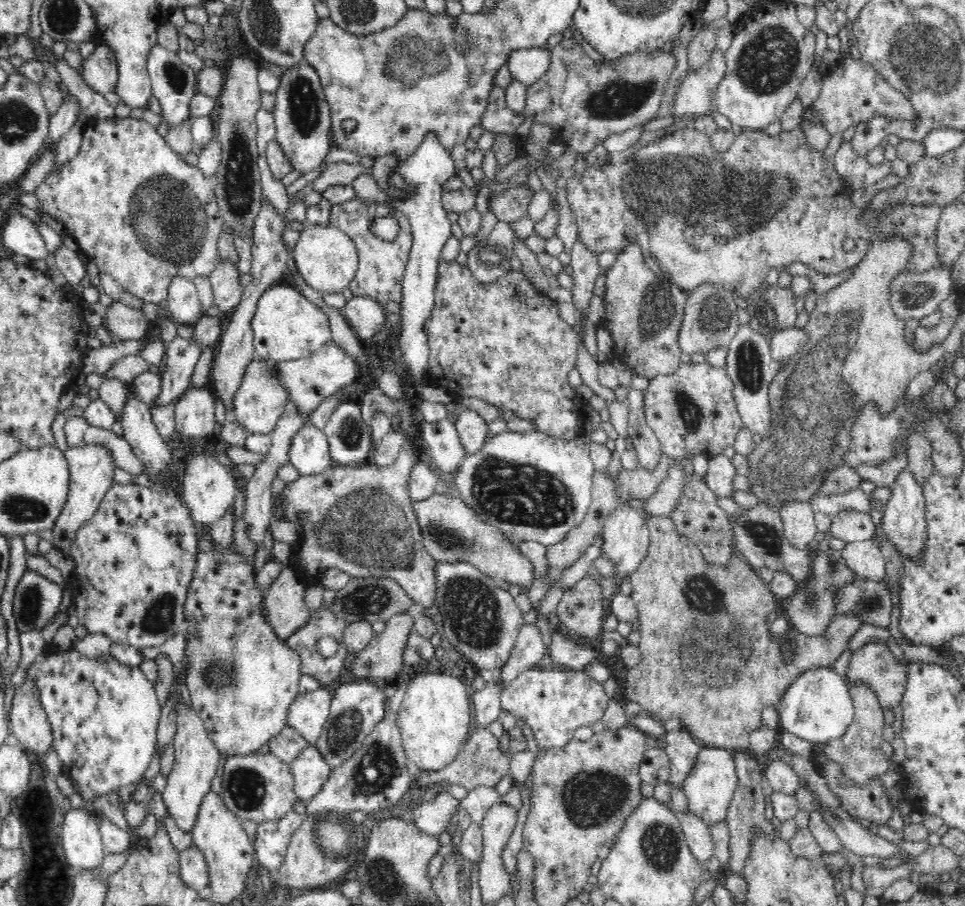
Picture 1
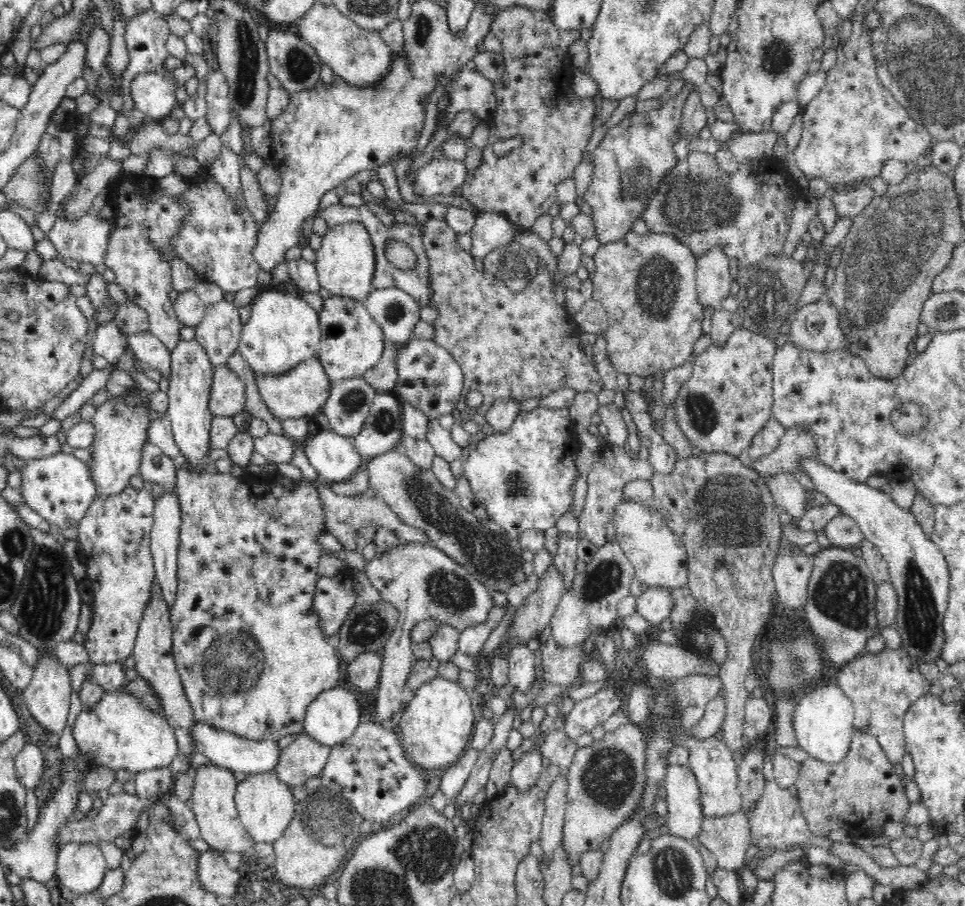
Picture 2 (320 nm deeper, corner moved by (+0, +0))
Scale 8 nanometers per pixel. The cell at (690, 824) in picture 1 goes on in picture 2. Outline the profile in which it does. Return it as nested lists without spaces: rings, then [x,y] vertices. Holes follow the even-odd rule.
[[[670,765],[664,776],[668,815],[666,826],[670,834],[690,841],[702,832],[701,794],[688,765]]]

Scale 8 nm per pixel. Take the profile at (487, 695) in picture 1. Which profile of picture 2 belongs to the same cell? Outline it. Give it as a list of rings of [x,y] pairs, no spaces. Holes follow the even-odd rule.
[[[470,748],[466,752],[464,751],[455,763],[447,767],[446,772],[441,777],[439,789],[444,793],[444,796],[446,796],[450,803],[453,802],[452,798],[456,798],[458,792],[464,788],[464,784],[470,778],[472,769],[481,752],[482,750]]]

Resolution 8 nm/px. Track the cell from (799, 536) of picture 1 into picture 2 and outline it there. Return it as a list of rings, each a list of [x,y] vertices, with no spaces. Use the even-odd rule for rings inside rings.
[[[789,471],[774,474],[772,478],[768,478],[767,487],[779,510],[784,510],[794,520],[803,517],[807,511],[807,492],[794,474]]]

